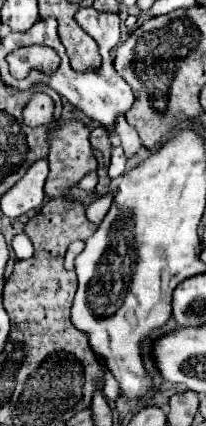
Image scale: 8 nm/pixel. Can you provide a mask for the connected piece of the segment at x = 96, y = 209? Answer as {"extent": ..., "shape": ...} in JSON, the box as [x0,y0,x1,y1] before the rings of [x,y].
{"extent":[87,195,113,224],"shape":[[[105,195],[87,206],[87,218],[93,222],[93,224],[101,224],[103,222],[103,216],[109,212],[113,201],[111,195]]]}

